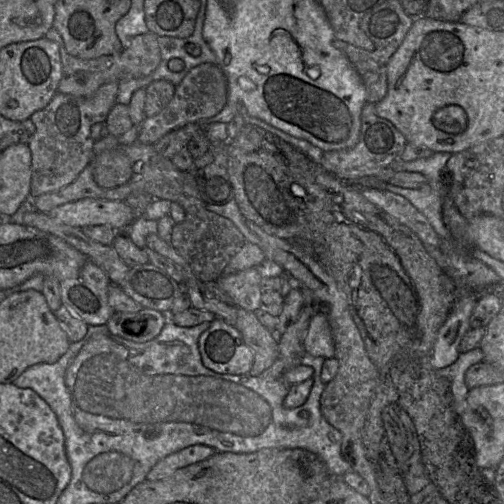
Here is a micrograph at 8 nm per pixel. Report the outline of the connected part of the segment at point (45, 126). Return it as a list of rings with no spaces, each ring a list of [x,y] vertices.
[[[119,81],[104,83],[90,97],[57,92],[45,108],[31,115],[35,132],[27,143],[31,152],[30,199],[67,186],[89,165],[95,142],[90,136],[90,129],[94,124],[104,122],[116,104],[118,83]]]

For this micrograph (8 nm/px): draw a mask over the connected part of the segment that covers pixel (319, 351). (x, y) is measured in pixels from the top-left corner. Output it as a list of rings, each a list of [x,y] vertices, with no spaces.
[[[315,313],[311,317],[303,347],[305,353],[312,356],[333,358],[334,342],[324,313]]]

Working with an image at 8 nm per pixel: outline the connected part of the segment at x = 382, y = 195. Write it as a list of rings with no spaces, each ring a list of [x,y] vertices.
[[[383,189],[362,190],[362,197],[408,227],[425,246],[441,246],[441,238],[405,198]]]

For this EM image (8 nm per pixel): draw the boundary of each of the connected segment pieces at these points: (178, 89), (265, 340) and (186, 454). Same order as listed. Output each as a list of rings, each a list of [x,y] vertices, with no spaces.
[[[201,63],[190,69],[181,82],[175,87],[175,92],[165,108],[118,137],[122,146],[136,144],[154,145],[159,139],[172,130],[183,128],[187,124],[196,124],[217,115],[227,103],[227,80],[221,68],[214,63]]]
[[[238,309],[234,327],[254,355],[248,375],[259,376],[279,358],[278,337],[263,326],[253,312],[243,309]]]
[[[193,445],[170,454],[156,463],[146,476],[147,481],[156,481],[172,475],[176,470],[201,462],[216,451],[206,445]]]

